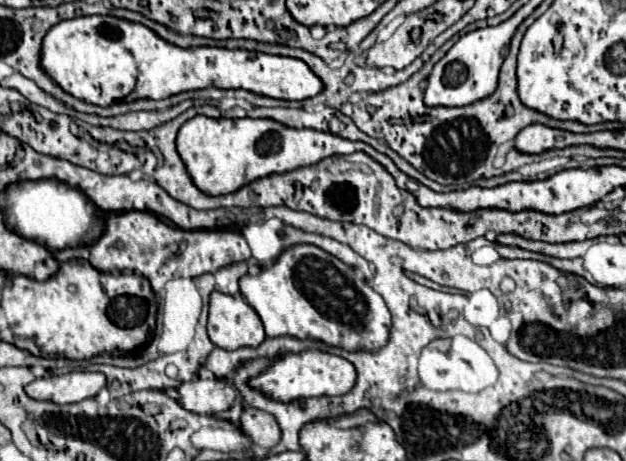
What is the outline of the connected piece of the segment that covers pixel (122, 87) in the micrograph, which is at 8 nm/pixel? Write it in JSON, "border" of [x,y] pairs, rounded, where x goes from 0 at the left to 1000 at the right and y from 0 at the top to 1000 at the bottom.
{"border":[[[129,35],[88,52],[69,82],[62,139],[69,156],[107,204],[152,230],[190,217],[260,217],[286,200],[343,187],[353,195],[388,191],[446,217],[490,217],[513,200],[513,174],[484,130],[430,121],[363,104],[283,104],[225,52],[181,35]]]}

